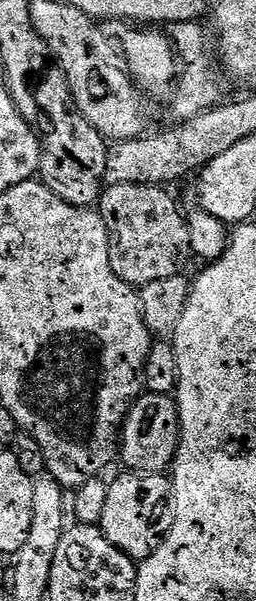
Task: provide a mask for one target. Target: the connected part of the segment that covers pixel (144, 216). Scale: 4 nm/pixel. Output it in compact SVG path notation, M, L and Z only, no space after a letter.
M109 184L103 190L102 198L98 200L96 207L100 212L104 225L108 229L108 237L110 238L110 260L112 261L112 269L116 273L116 277L120 277L120 281L129 283L131 287L140 289L144 285L148 285L152 281L164 281L164 277L176 277L183 274L187 269L186 262L191 262L192 256L190 253L190 242L188 241L188 225L183 208L178 208L178 203L169 195L169 190L162 187L149 187L148 185L116 185Z

